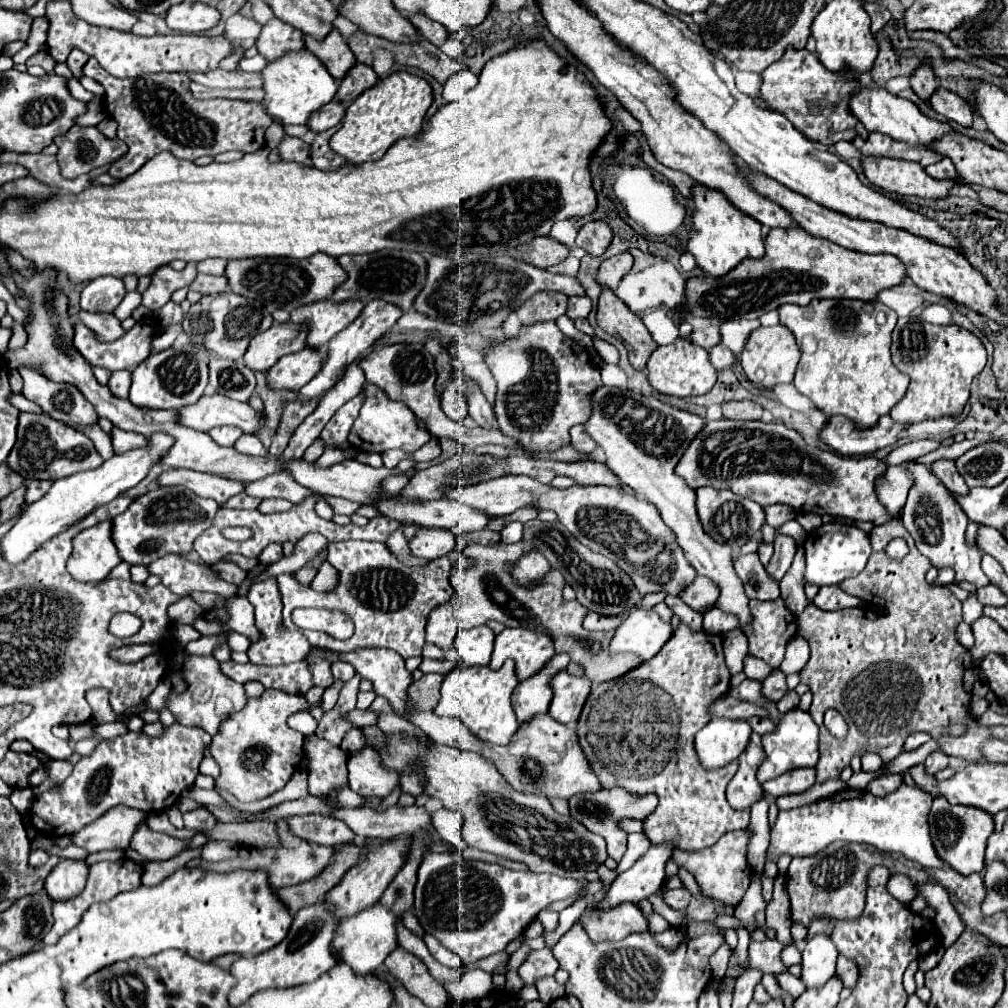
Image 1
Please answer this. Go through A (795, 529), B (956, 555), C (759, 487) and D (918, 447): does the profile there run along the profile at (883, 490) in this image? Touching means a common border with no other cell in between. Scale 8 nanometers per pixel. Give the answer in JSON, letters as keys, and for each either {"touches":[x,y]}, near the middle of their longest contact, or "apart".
{"A":"apart","B":{"touches":[910,488]},"C":{"touches":[879,497]},"D":{"touches":[895,465]}}

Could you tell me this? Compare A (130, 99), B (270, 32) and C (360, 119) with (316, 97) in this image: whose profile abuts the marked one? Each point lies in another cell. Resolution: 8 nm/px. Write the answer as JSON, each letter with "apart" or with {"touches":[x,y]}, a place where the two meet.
{"A":{"touches":[266,112]},"B":{"touches":[285,52]},"C":"apart"}

